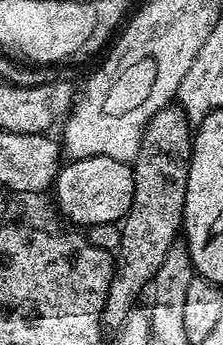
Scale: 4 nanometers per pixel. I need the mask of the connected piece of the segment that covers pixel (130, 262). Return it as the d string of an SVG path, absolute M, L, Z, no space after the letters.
M177 105L164 107L156 116L150 118L138 154L134 157L134 199L130 211L120 223L122 235L114 258L114 275L108 288L108 296L102 309L103 327L121 327L128 312L134 309L139 301L138 293L145 291L153 283L160 264L164 264L164 256L176 244L182 230L182 213L184 212L184 196L188 184L188 167L190 167L190 148L192 145L192 123Z

